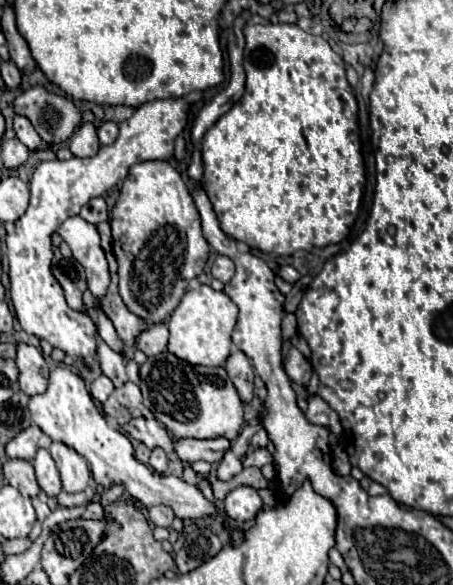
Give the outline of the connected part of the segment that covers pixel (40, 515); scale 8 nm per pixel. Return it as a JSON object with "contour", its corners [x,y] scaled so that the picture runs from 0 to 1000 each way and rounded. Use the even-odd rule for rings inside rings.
{"contour":[[[79,848],[71,853],[71,862],[79,875],[82,889],[95,892],[113,877],[104,860],[91,850]]]}

